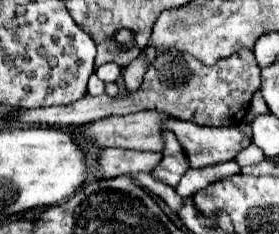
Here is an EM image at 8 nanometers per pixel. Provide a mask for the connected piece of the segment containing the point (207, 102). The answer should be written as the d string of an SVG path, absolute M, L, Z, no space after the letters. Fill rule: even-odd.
M242 48L234 56L228 56L226 60L220 60L214 66L206 66L190 54L166 52L152 60L148 72L144 74L144 82L136 92L126 92L118 96L86 94L74 104L58 108L20 110L16 114L16 120L24 124L32 122L46 126L82 126L106 116L122 116L140 110L160 110L172 114L174 118L188 120L200 126L240 126L246 118L250 98L258 88L260 88L260 68L250 48Z

